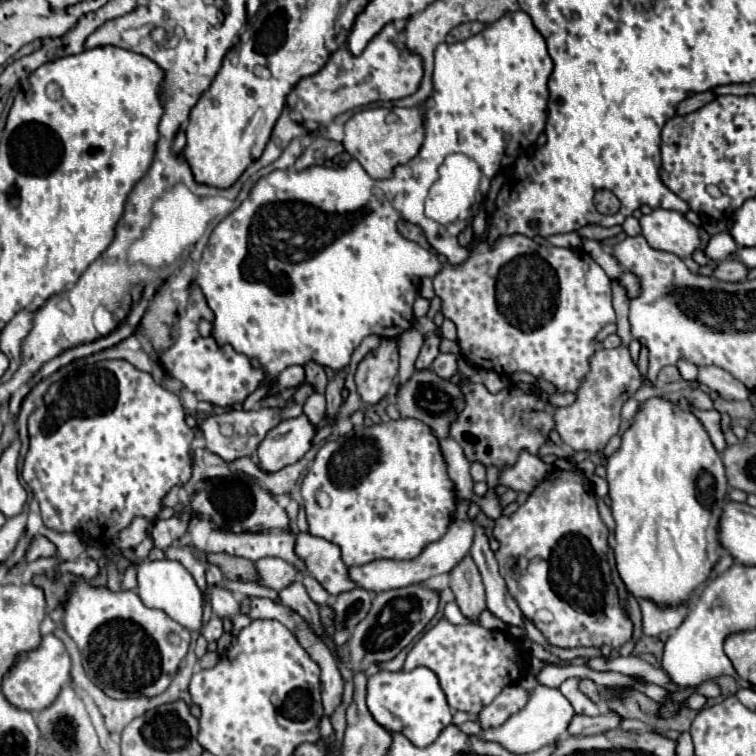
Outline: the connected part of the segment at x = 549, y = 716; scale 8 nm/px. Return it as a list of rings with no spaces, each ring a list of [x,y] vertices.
[[[538,685],[538,687],[536,687],[536,693],[532,695],[532,699],[530,699],[528,705],[524,707],[524,711],[518,711],[516,715],[512,715],[512,717],[510,717],[504,725],[500,725],[500,727],[484,729],[478,737],[480,737],[482,741],[494,741],[494,743],[502,745],[506,751],[514,753],[514,755],[528,755],[528,753],[538,751],[538,749],[544,747],[544,745],[556,743],[556,741],[566,733],[568,719],[572,719],[572,715],[574,715],[572,705],[568,703],[568,699],[564,699],[564,697],[560,695],[558,689],[550,689],[550,687]]]

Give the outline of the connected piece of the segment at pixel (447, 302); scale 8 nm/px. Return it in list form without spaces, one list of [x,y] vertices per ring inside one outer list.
[[[484,235],[484,241],[470,253],[470,257],[464,265],[444,267],[444,271],[440,271],[440,275],[434,277],[434,291],[436,291],[436,297],[442,301],[440,313],[444,315],[444,319],[454,321],[454,325],[458,329],[458,345],[460,345],[462,355],[466,359],[470,359],[478,369],[496,371],[496,373],[502,373],[502,375],[504,373],[508,375],[512,371],[526,371],[526,373],[532,373],[534,377],[542,377],[542,379],[554,383],[560,393],[564,393],[564,391],[576,393],[580,389],[582,381],[586,379],[586,375],[590,371],[590,359],[598,351],[596,335],[604,329],[604,325],[616,320],[608,275],[604,273],[604,269],[596,261],[590,259],[590,255],[586,251],[572,251],[572,249],[564,249],[564,247],[542,247],[542,245],[538,245],[536,241],[532,241],[524,235],[512,235],[512,239],[498,239],[494,247],[488,247],[486,235]]]

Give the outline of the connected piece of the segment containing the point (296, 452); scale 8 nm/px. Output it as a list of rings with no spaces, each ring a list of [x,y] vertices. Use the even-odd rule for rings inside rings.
[[[306,415],[286,419],[278,427],[274,427],[260,443],[256,451],[258,467],[264,473],[276,473],[288,465],[298,463],[312,447],[312,437],[314,427],[310,425]]]

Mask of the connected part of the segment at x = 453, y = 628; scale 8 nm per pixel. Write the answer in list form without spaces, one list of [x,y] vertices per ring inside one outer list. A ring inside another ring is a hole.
[[[440,619],[432,629],[428,629],[420,641],[410,649],[404,671],[416,667],[428,667],[436,673],[440,687],[454,711],[478,715],[486,705],[490,705],[506,685],[516,683],[524,673],[526,651],[504,631],[490,631],[482,625],[452,625]]]

